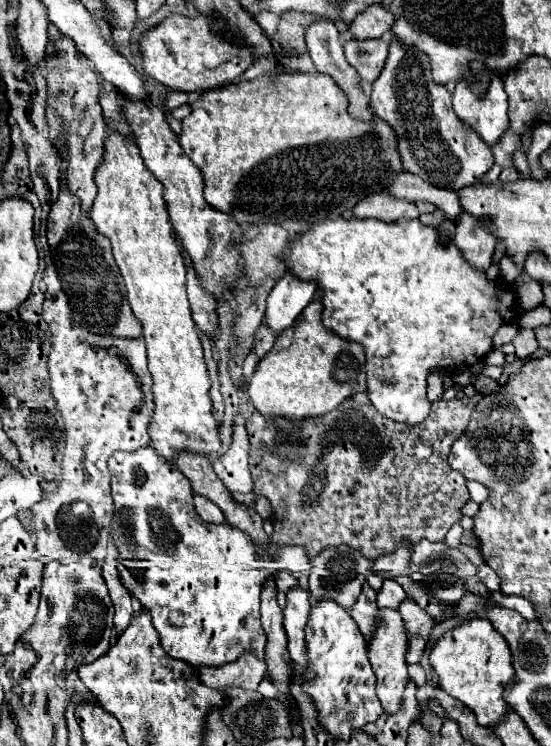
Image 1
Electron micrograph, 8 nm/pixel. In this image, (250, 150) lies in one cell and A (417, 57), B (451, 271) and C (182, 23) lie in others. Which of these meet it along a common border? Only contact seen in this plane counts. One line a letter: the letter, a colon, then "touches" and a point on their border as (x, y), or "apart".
A: touches (395, 136)
B: touches (327, 218)
C: touches (221, 86)

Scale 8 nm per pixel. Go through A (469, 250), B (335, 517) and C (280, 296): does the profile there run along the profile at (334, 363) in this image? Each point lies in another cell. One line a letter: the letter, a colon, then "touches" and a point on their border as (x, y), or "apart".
A: apart
B: touches (309, 417)
C: touches (297, 317)

